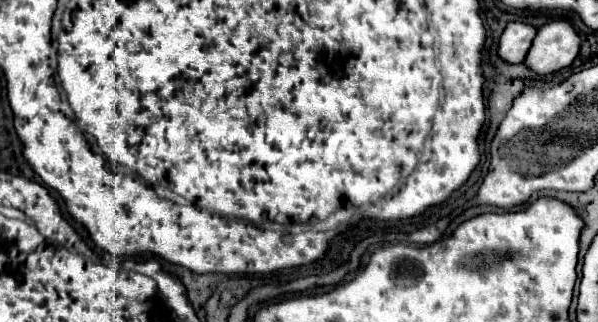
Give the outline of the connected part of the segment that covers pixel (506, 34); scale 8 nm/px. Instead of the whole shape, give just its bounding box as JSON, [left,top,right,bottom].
[497,22,537,64]

